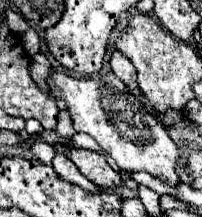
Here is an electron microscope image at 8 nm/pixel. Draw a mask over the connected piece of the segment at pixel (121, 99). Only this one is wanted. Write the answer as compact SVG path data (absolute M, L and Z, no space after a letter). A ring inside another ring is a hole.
M51 73L49 87L53 91L53 97L59 97L67 103L73 129L91 135L121 169L145 171L161 179L169 187L177 187L181 183L175 173L175 167L181 159L179 145L169 137L167 129L149 111L145 111L143 107L135 107L135 103L139 101L129 95L127 87L119 83L113 73L93 75L89 79L73 79L65 73Z

